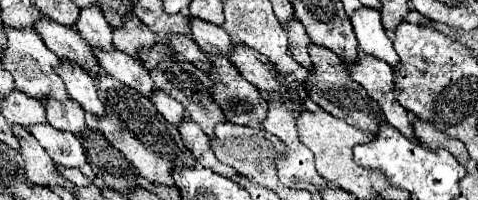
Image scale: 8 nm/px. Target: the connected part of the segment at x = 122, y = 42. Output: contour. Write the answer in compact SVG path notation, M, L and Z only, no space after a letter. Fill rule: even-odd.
M129 16L123 28L113 28L113 42L117 50L137 58L137 50L155 44L155 34L139 18Z

